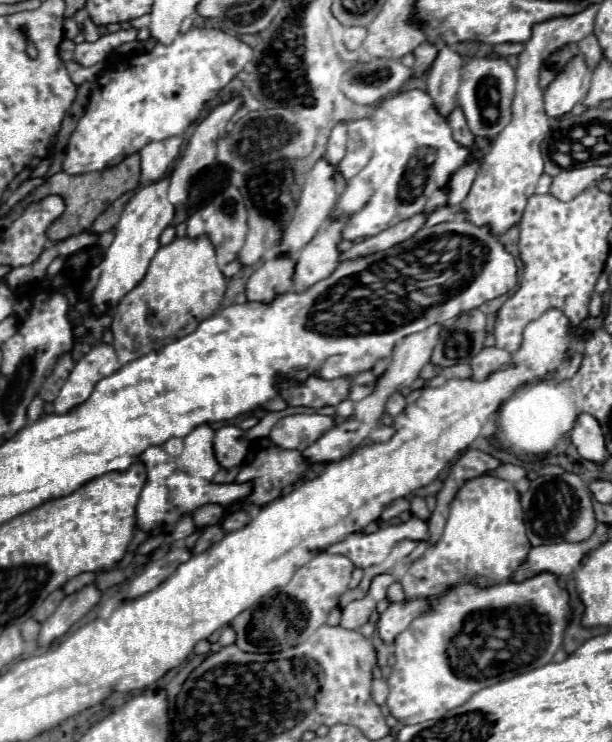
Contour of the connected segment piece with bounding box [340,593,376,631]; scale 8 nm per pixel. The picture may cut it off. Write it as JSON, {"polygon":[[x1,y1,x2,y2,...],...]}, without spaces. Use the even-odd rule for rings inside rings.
{"polygon":[[374,593,370,595,366,595,364,599,358,599,358,601,352,601,352,603,348,603,344,609,342,609,342,621,340,621,340,625,344,627,344,629,360,629,366,621,368,621,368,617,370,617,370,613,376,609,376,601,374,601]]}

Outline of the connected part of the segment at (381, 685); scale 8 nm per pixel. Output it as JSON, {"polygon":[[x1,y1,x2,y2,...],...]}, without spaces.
{"polygon":[[374,679,372,681,372,699,378,705,382,705,386,701,386,697,388,697,388,685,386,685,386,681,384,679]]}

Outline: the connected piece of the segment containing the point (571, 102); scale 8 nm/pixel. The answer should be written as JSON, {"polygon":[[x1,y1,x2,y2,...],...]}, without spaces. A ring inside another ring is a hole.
{"polygon":[[576,53,566,67,554,77,554,81,544,91,544,109,550,117,558,119,568,113,588,91,592,71,584,57]]}

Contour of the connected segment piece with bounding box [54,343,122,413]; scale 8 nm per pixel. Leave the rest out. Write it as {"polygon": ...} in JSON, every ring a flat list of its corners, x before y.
{"polygon":[[100,343,94,345,72,369,70,377,66,379,64,387,60,389,56,401,54,401,54,411,64,413,76,407,76,403,84,403,88,395,92,393,92,387,112,375,112,371,118,371,122,363,118,363,116,351,112,345]]}

